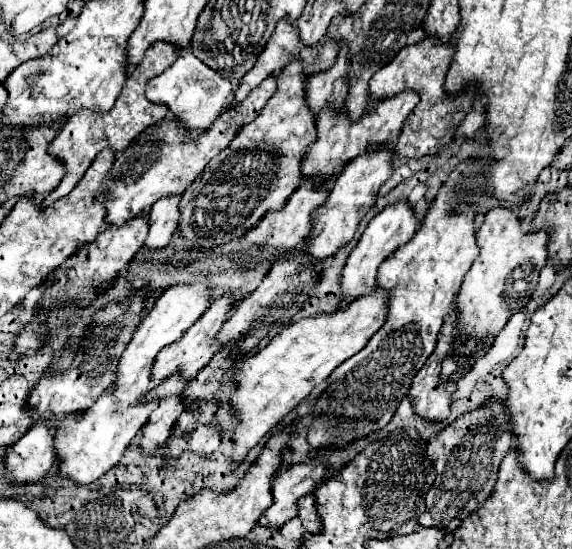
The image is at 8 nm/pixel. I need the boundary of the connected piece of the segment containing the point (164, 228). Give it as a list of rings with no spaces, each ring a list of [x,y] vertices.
[[[181,195],[177,199],[159,199],[153,209],[149,211],[149,235],[143,243],[145,249],[149,251],[159,251],[165,249],[177,229],[177,203],[181,201]]]

